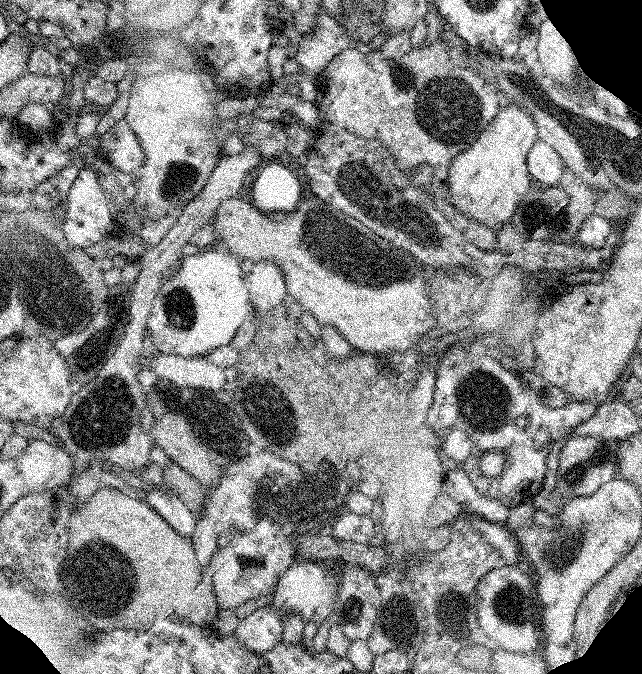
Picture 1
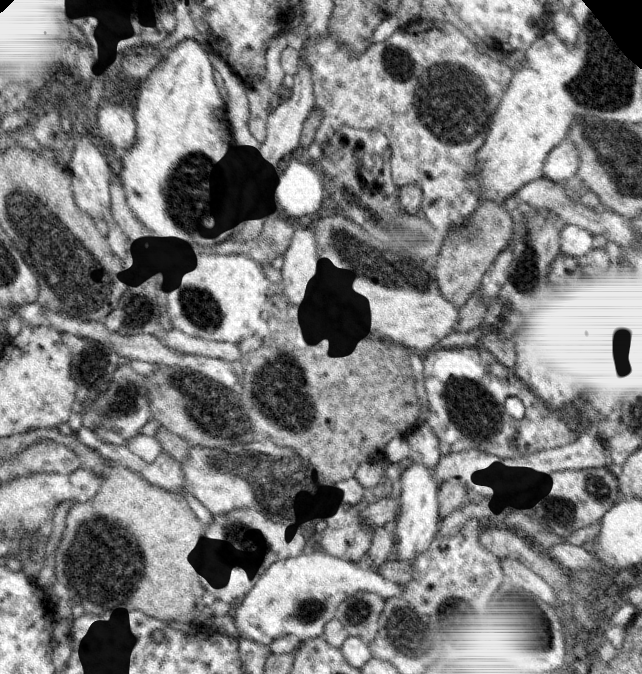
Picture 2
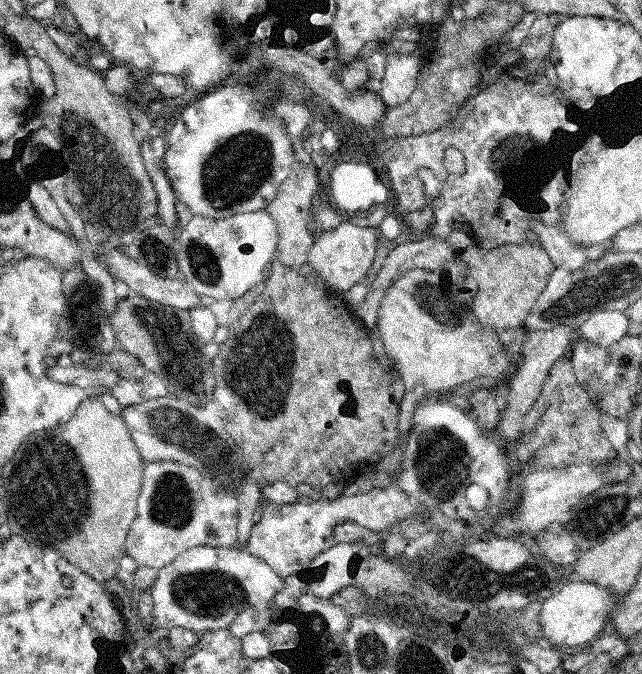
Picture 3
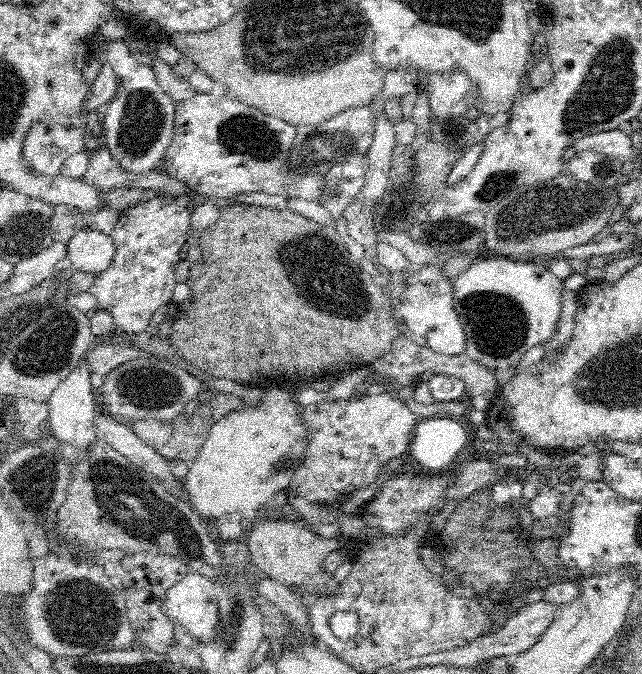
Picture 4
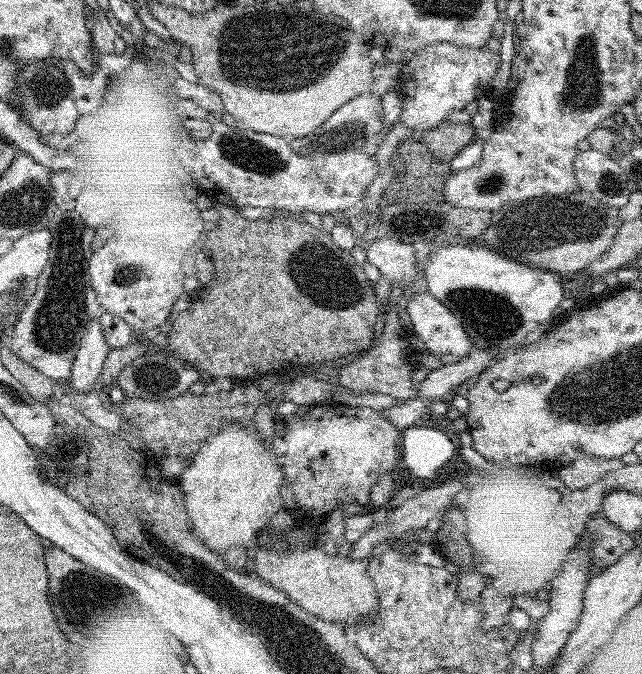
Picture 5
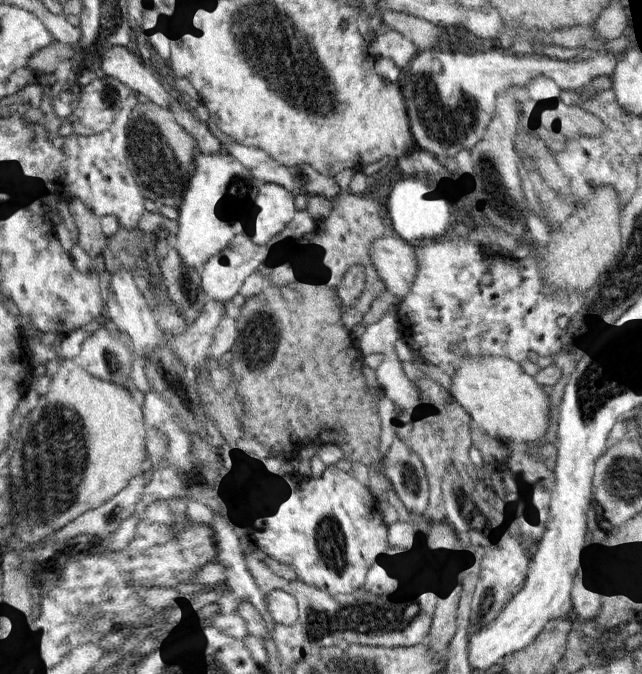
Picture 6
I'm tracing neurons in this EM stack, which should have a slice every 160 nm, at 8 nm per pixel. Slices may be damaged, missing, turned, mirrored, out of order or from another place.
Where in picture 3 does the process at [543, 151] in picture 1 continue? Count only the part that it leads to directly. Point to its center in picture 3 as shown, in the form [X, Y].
[639, 237]

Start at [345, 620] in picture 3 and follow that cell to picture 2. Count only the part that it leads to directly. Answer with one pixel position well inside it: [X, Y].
[298, 595]

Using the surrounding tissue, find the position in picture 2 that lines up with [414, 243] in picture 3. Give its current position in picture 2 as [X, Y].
[370, 225]

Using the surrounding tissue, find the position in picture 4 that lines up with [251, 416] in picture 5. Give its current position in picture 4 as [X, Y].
[251, 419]

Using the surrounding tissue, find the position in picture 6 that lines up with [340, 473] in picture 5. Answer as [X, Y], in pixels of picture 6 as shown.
[451, 288]

